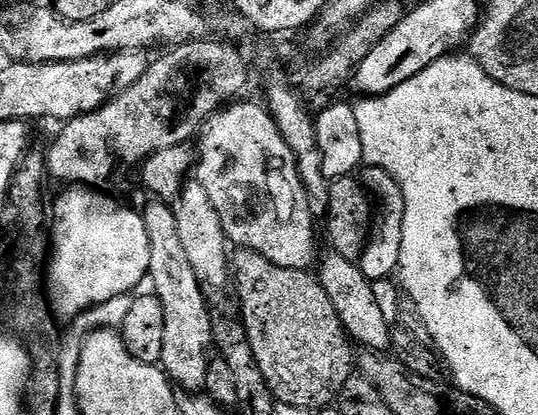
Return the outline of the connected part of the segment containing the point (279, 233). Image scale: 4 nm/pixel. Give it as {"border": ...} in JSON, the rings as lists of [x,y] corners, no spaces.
{"border":[[[233,102],[228,106],[222,107],[212,113],[204,121],[205,129],[201,132],[201,145],[195,148],[195,182],[199,186],[203,186],[203,194],[207,194],[207,202],[211,202],[211,206],[215,210],[215,214],[219,218],[221,228],[225,232],[225,239],[230,245],[236,246],[241,250],[257,252],[267,260],[269,264],[274,264],[277,268],[296,268],[305,270],[309,263],[313,260],[313,228],[309,225],[309,212],[305,209],[305,204],[301,201],[301,196],[297,193],[297,184],[289,177],[289,172],[285,169],[285,159],[291,156],[288,148],[285,146],[285,140],[282,139],[277,129],[277,123],[273,121],[272,116],[264,107],[261,108],[257,104],[237,104],[241,102]]]}

